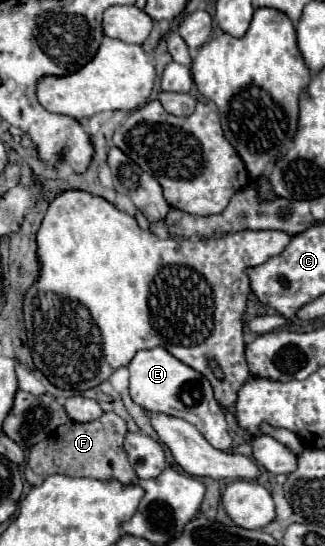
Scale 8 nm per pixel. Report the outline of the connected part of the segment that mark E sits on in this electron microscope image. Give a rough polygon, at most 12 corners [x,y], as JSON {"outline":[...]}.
{"outline":[[163,347],[129,363],[131,399],[227,451],[211,383]]}

